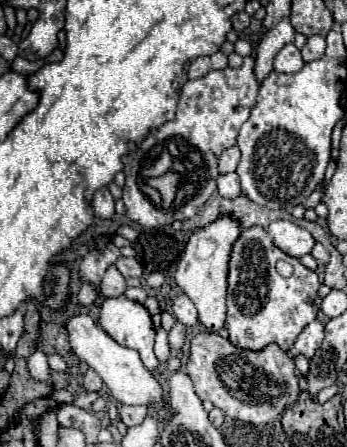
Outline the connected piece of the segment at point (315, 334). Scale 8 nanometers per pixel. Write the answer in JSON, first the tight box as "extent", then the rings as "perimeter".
{"extent":[294,320,324,360],"perimeter":[[[314,320],[298,336],[298,340],[294,344],[294,352],[298,356],[304,356],[306,360],[310,360],[314,356],[316,348],[322,344],[322,340],[324,340],[324,324],[320,320]]]}

